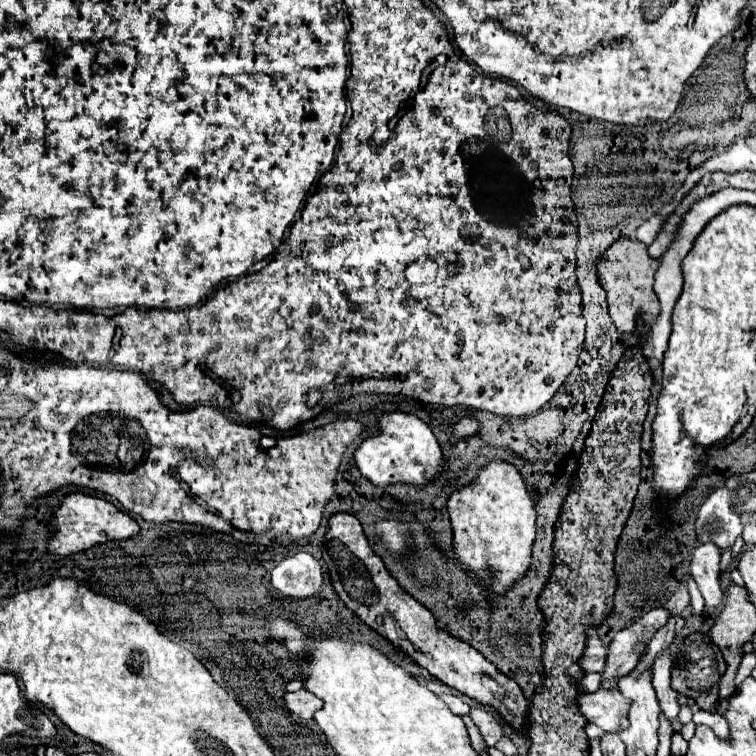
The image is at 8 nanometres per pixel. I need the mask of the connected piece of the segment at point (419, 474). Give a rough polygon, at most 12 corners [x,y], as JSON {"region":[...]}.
{"region":[[411,413],[381,417],[379,435],[355,451],[379,487],[425,489],[443,473],[427,423]]}

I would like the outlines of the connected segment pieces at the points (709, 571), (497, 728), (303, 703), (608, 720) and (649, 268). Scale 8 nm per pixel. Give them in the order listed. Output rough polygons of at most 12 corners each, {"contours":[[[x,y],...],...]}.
{"contours":[[[697,541],[691,575],[705,599],[705,617],[723,603],[719,549]],[[477,707],[469,715],[489,747],[505,737],[503,721]],[[311,691],[285,693],[291,713],[309,721],[323,701]],[[617,689],[583,693],[583,715],[607,733],[627,729],[631,701]],[[617,239],[599,261],[609,315],[635,333],[659,315],[647,247]]]}

